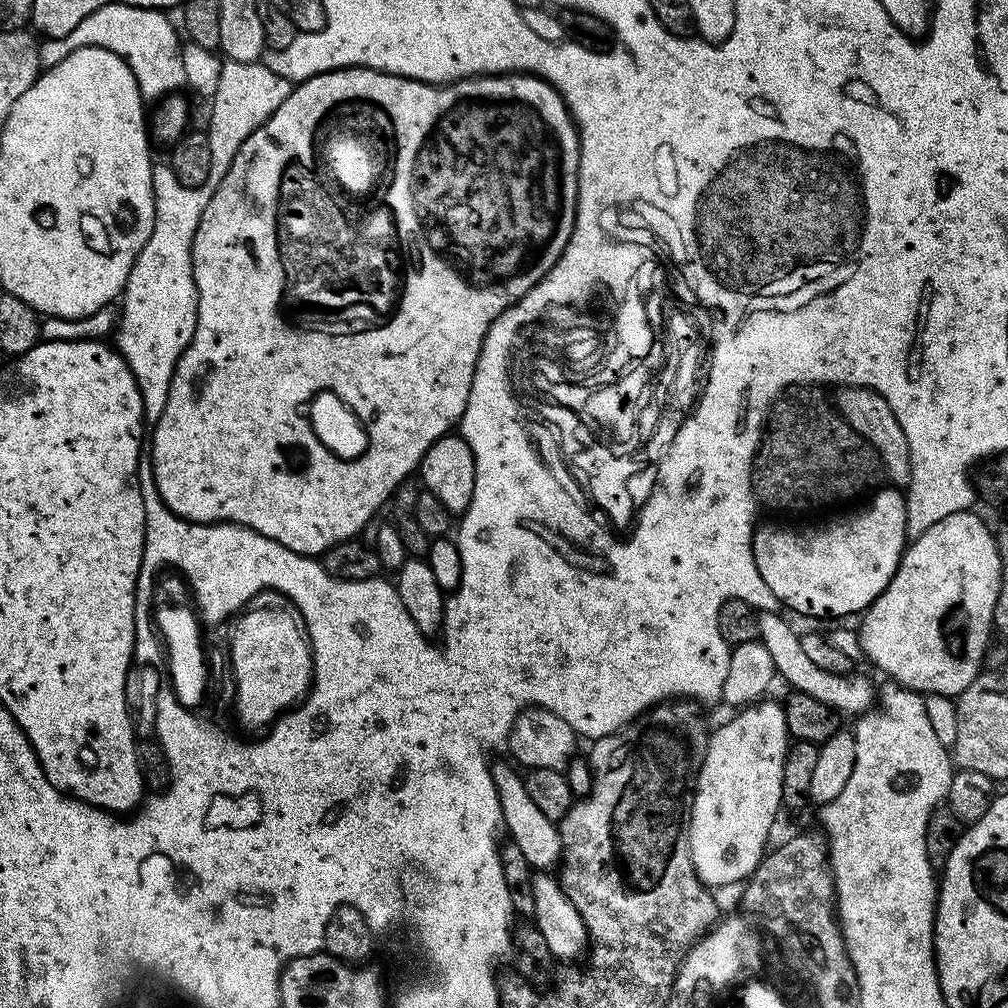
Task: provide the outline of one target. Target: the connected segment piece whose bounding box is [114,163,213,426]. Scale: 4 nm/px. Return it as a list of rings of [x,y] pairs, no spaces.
[[[157,163],[152,170],[152,189],[154,190],[154,230],[146,246],[142,246],[132,267],[128,285],[122,293],[124,305],[120,308],[120,325],[116,328],[116,340],[114,339],[116,351],[128,363],[138,382],[144,407],[144,423],[148,426],[155,426],[158,418],[162,418],[162,410],[166,410],[166,398],[170,398],[170,382],[174,378],[176,363],[188,343],[194,338],[198,294],[192,269],[192,243],[194,234],[198,230],[198,222],[202,218],[202,210],[206,210],[206,202],[210,202],[212,197],[213,185],[206,183],[197,188],[182,186],[182,182],[178,182],[178,178],[167,163]]]

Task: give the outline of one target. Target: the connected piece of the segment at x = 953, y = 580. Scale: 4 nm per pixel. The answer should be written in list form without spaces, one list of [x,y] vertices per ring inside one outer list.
[[[972,510],[955,512],[942,518],[942,522],[934,522],[926,534],[917,535],[905,547],[898,570],[886,590],[863,613],[860,648],[868,655],[869,662],[877,664],[890,679],[897,680],[901,689],[955,698],[985,667],[994,640],[992,619],[998,602],[1002,562],[993,529],[988,529],[983,518],[974,513]]]

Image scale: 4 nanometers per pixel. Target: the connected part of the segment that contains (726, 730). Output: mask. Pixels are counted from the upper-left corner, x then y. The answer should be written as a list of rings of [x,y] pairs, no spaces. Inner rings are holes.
[[[767,700],[737,711],[740,713],[729,724],[722,725],[717,732],[715,729],[708,737],[706,758],[696,780],[696,796],[692,799],[690,850],[698,878],[713,890],[747,881],[766,855],[764,843],[772,832],[776,811],[782,808],[782,766],[790,747],[790,737],[783,707]]]

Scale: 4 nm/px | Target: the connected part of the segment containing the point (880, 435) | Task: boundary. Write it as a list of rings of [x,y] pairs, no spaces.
[[[856,384],[837,387],[835,392],[836,411],[863,440],[868,441],[870,446],[874,446],[874,450],[880,456],[887,481],[893,487],[906,488],[912,478],[909,442],[902,431],[902,426],[898,423],[898,418],[894,417],[894,410],[890,410],[890,402],[886,402],[882,394],[869,388],[860,388]]]

